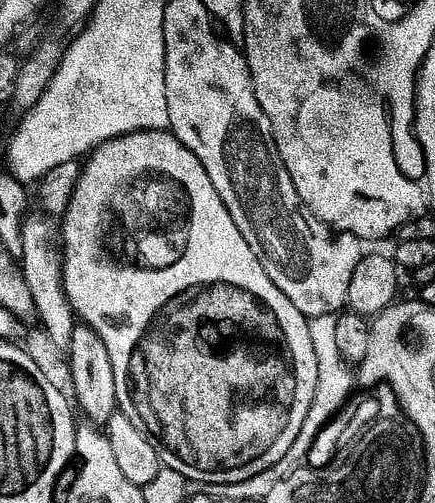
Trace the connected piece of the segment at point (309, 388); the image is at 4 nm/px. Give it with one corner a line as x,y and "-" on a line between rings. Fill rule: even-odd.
268,269
260,273
260,277
252,277
252,291
249,295
254,297
254,299
266,299
266,303
270,303
276,309
278,317
282,317
282,323
284,323
284,329
288,333
288,341
290,341
290,347
292,347
292,353
294,353
294,359
296,359
298,403
294,405
294,413
292,413
292,419
288,423
286,433
280,437
280,441
274,447
274,463
278,463
278,459
287,457
293,452
291,449
295,447
296,440
299,439
300,432
304,429
304,424
309,424
311,405
314,403
315,395
318,392
320,361
319,356
317,356
317,348
314,347
313,333
310,331
310,319
298,311
293,303
290,303
290,299
276,285
276,277

